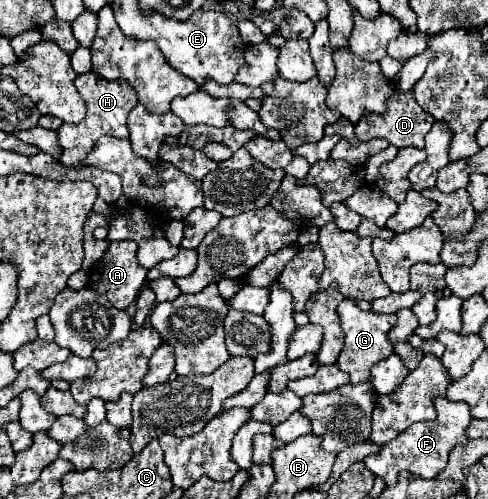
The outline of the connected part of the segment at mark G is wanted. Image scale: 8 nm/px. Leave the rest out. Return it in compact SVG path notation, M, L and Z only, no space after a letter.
M344 299L338 305L338 317L344 331L344 347L340 351L340 357L336 365L350 375L350 383L362 383L370 377L370 367L382 359L386 359L392 353L392 345L386 339L388 329L396 323L396 315L378 315L372 311L362 311L356 307L354 301Z

